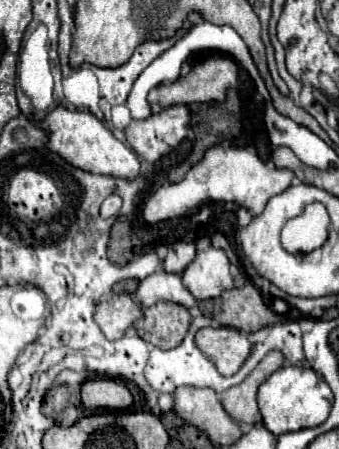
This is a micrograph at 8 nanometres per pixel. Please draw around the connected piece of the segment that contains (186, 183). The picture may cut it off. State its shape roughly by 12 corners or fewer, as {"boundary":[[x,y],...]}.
{"boundary":[[211,147],[179,183],[159,187],[143,219],[159,223],[207,201],[257,217],[293,171],[253,149]]}

